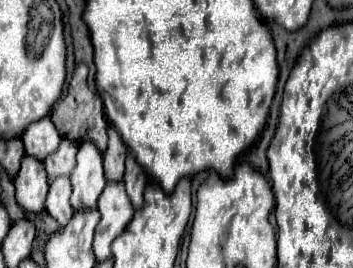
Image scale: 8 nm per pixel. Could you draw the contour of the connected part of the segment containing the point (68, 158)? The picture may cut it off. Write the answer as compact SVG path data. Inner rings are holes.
M62 141L58 151L44 159L44 167L46 167L46 173L48 173L50 181L54 177L72 173L74 161L76 161L76 151L78 151L78 147L72 141Z

